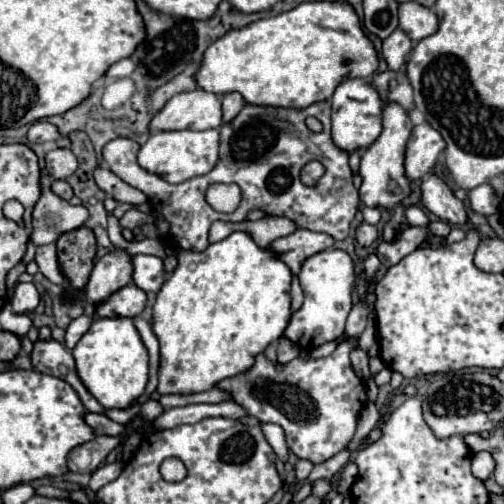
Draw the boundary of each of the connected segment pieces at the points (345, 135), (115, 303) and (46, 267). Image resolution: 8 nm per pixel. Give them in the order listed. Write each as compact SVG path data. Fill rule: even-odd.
M345 79L339 83L331 97L333 105L333 141L347 153L355 149L367 149L381 133L381 111L383 101L379 91L369 79Z
M135 283L125 285L117 293L111 293L105 301L95 305L99 317L137 317L145 307L147 295Z
M49 243L49 245L41 245L37 247L37 253L35 253L35 261L39 265L39 271L53 283L61 285L65 283L65 277L59 269L59 263L57 263L57 257L55 257L55 243Z

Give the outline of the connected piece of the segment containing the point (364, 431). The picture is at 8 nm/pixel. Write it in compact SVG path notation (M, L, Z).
M367 402L361 412L355 435L346 449L351 453L356 451L362 439L366 438L369 431L375 427L375 423L377 423L377 413L371 411L371 402Z

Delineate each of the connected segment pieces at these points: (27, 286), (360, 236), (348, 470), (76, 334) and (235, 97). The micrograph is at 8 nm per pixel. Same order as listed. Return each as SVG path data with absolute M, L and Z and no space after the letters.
M19 283L13 293L11 307L15 313L31 313L39 305L39 293L33 283Z
M361 223L355 231L355 237L357 237L357 243L359 245L371 245L375 239L377 239L377 227L375 225L369 225L369 223Z
M349 462L346 467L342 469L341 477L337 482L337 492L345 493L349 491L358 475L358 468L353 462Z
M83 313L81 317L77 317L75 321L71 321L71 325L67 327L67 333L65 333L65 345L69 347L69 349L73 349L75 347L75 343L83 337L83 333L87 333L87 329L91 327L91 323L93 323L93 315L89 315L89 313Z
M227 93L227 95L223 95L223 121L227 123L227 121L231 121L241 109L243 109L243 105L245 105L245 101L243 101L243 95L239 95L239 93Z

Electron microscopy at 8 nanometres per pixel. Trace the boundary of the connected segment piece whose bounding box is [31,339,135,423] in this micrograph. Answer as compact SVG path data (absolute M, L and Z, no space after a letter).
M55 339L37 341L35 347L33 347L31 363L37 371L67 381L79 393L79 397L81 397L87 411L101 413L101 415L105 415L105 417L109 417L111 421L117 421L117 423L127 423L135 415L133 409L123 411L123 409L105 409L105 407L101 407L97 403L97 399L87 391L87 387L81 383L81 379L77 375L77 369L75 369L75 359L69 353L69 349L63 347L61 343L57 343Z

